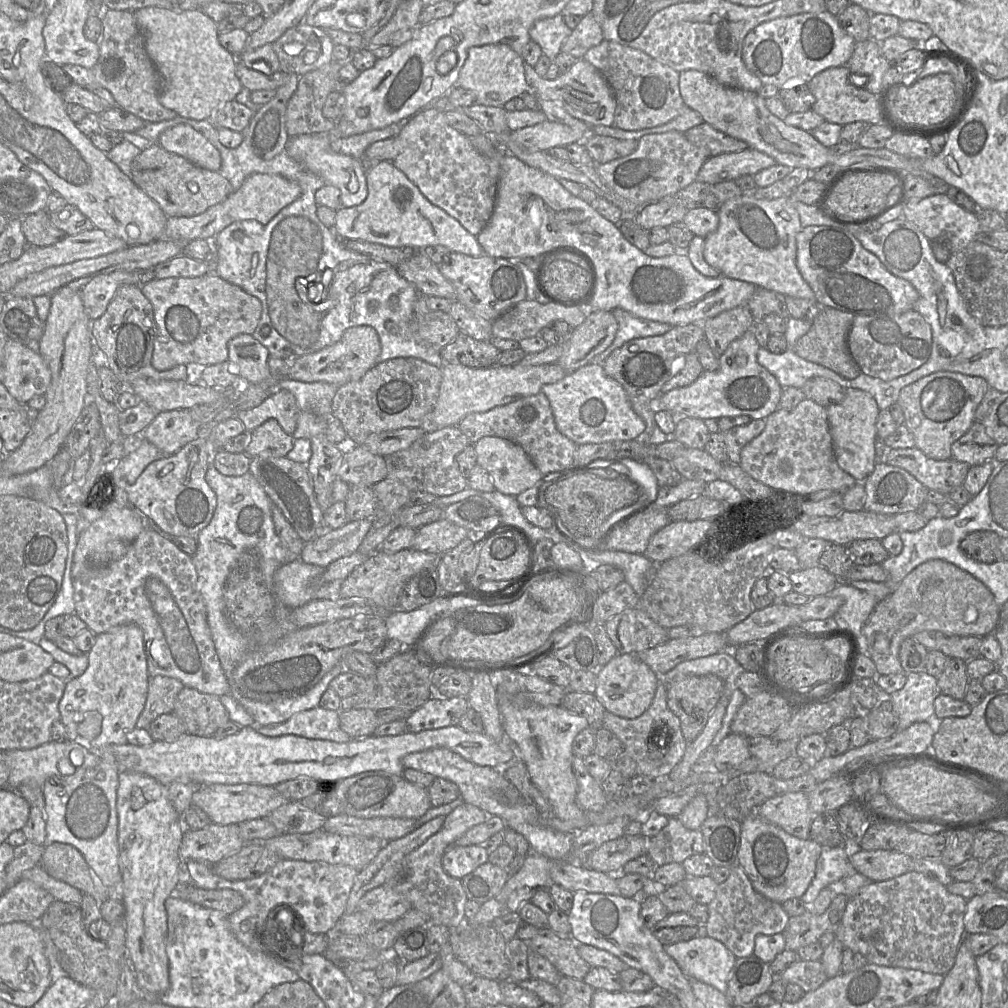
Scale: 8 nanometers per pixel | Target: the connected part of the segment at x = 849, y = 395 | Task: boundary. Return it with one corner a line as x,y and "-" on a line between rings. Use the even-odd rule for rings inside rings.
848,388
845,398
838,404
830,405
826,410
838,465
858,482
863,482
873,472
876,465
876,422
880,411
876,400
864,390

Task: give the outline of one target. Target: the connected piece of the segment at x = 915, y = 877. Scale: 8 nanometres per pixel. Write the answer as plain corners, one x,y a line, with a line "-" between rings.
909,871
886,881
871,882
849,898
835,936
845,948
860,953
869,963
945,975
952,969
958,948
966,936
966,905
967,900
950,893
937,880
917,871

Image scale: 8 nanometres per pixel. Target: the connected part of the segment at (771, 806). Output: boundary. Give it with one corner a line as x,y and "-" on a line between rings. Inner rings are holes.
795,792
772,797
758,808
758,815
792,836
803,840
810,838
814,815
806,793

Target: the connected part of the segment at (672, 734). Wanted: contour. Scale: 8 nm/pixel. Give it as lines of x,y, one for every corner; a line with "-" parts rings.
662,678
649,708
635,719
626,719
606,711
603,728
615,734
625,746
625,753
632,757
639,768
639,774
654,780
667,778
682,760
687,747
680,726
680,720
667,705
667,684

